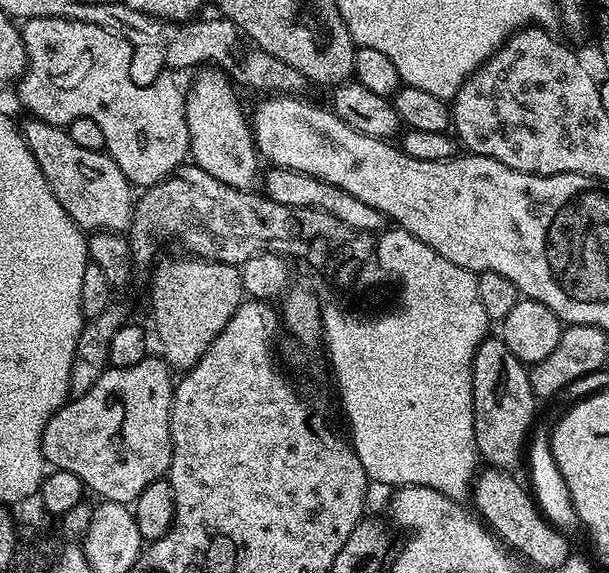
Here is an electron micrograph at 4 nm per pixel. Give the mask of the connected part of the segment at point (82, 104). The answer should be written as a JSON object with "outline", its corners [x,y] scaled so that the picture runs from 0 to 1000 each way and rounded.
{"outline":[[[56,30],[36,44],[39,87],[46,98],[46,119],[30,143],[33,183],[41,199],[69,208],[84,218],[112,220],[122,208],[154,208],[174,236],[174,265],[194,284],[200,305],[223,326],[258,323],[282,307],[310,279],[304,157],[276,124],[259,131],[243,152],[227,152],[213,141],[217,80],[207,68],[141,38],[105,30]]]}

